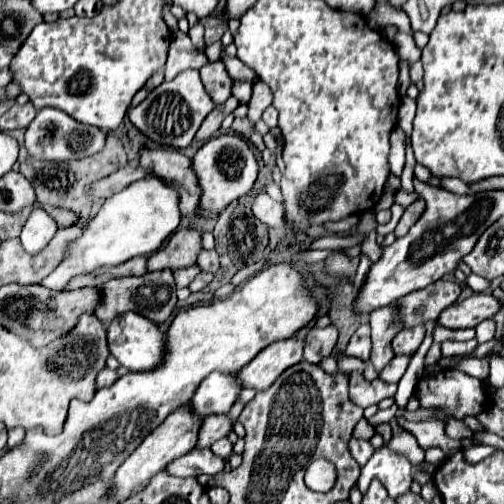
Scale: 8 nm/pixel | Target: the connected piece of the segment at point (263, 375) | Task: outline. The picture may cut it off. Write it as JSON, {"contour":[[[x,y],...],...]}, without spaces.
{"contour":[[[286,338],[266,346],[252,362],[236,372],[240,386],[252,390],[268,390],[274,378],[282,374],[282,370],[302,360],[302,346],[304,342],[296,338]]]}

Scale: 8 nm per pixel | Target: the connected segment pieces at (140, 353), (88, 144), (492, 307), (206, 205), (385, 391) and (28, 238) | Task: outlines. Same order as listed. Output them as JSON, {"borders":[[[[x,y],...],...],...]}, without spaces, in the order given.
{"borders":[[[[124,312],[108,326],[110,354],[126,370],[150,370],[162,360],[164,334],[138,312]]],[[[42,108],[32,124],[26,128],[26,150],[36,160],[52,160],[52,162],[70,162],[92,156],[106,146],[106,132],[76,122],[72,116],[58,108]]],[[[472,294],[464,302],[456,302],[444,310],[438,324],[446,328],[474,328],[486,318],[494,318],[502,310],[502,300],[492,294]]],[[[220,134],[212,140],[208,140],[204,146],[198,148],[198,152],[192,158],[192,170],[198,178],[200,188],[200,212],[216,212],[220,214],[232,200],[248,194],[256,182],[258,176],[258,162],[250,150],[250,146],[242,140],[238,134]]],[[[350,358],[342,362],[342,366],[350,366],[350,400],[358,404],[360,408],[368,408],[372,404],[378,404],[386,396],[394,396],[396,384],[386,384],[380,378],[368,382],[362,376],[362,362],[356,358]]],[[[36,206],[30,212],[20,234],[24,250],[30,254],[38,254],[38,250],[42,250],[42,246],[46,246],[46,242],[52,238],[56,228],[58,228],[56,220],[44,208]]]]}

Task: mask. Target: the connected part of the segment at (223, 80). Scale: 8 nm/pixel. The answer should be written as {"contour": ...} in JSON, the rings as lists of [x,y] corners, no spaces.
{"contour":[[[222,60],[208,62],[200,72],[202,72],[202,84],[216,104],[222,104],[232,96],[234,82],[232,82],[232,78],[226,70],[226,64]]]}

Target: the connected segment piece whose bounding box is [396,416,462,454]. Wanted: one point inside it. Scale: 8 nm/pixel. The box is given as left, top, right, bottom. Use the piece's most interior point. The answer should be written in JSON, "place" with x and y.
{"place":[429,433]}

